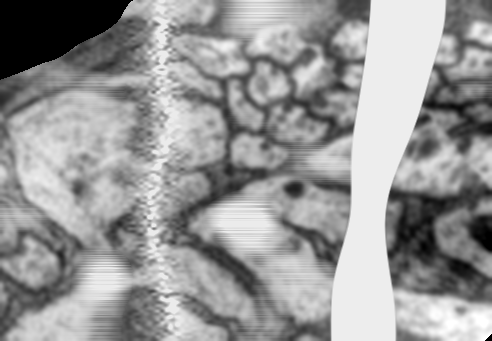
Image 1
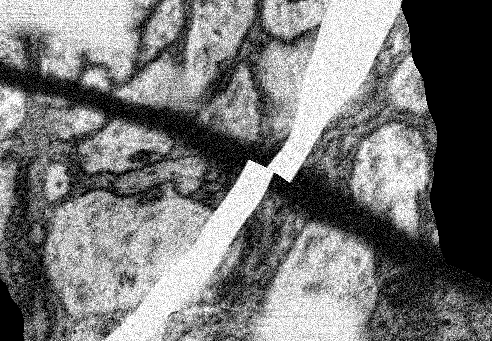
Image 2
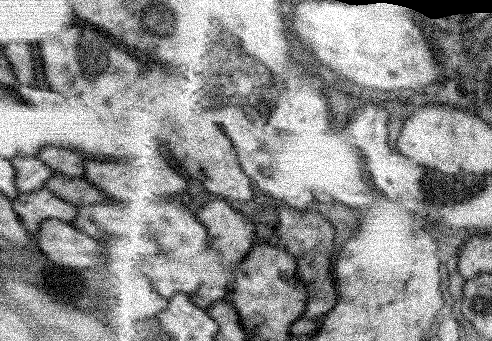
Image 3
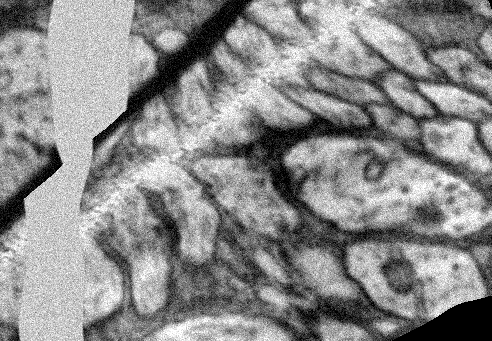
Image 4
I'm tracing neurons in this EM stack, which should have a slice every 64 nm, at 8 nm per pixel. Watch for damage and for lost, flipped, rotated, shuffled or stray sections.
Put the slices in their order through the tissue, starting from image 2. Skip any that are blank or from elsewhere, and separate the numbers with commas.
2, 4, 3, 1

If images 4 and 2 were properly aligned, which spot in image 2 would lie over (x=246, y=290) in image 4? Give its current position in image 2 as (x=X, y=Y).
(x=330, y=165)

